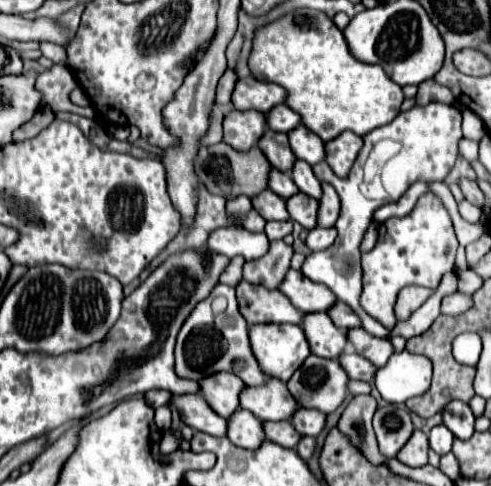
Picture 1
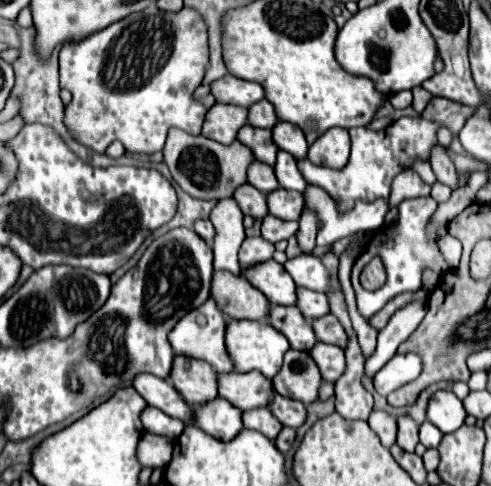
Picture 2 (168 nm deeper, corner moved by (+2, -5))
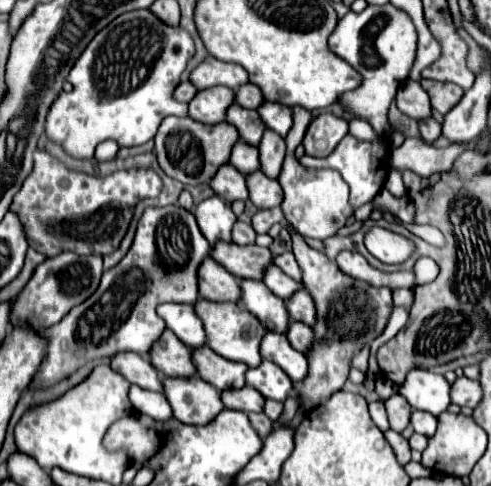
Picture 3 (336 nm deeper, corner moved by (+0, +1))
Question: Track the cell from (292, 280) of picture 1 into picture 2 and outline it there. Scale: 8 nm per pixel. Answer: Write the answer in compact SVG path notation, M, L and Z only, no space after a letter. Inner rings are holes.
M269 260L265 264L257 264L255 268L249 268L243 276L257 290L261 290L271 300L271 304L297 304L297 286L279 262Z

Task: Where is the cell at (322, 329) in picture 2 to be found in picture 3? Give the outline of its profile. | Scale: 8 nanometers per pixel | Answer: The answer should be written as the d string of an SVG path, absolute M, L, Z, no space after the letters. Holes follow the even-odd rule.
M297 290L293 298L287 300L287 310L293 320L299 320L307 326L313 326L315 322L315 304L313 298L305 290Z

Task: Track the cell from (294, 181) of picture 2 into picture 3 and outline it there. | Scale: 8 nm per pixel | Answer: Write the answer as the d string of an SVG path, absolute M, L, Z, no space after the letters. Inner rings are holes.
M267 128L261 138L261 146L257 148L261 154L261 172L265 172L265 176L269 178L277 178L285 156L285 140Z

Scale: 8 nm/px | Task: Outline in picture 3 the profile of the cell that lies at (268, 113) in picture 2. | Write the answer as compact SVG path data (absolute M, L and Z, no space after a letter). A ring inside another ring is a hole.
M247 82L245 86L239 86L239 88L235 90L235 94L237 94L237 104L243 106L243 108L257 110L257 106L263 102L261 90L259 90L255 84L251 84L251 82Z

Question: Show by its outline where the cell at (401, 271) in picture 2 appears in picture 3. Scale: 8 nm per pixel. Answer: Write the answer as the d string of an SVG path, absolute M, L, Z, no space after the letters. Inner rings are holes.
M343 250L337 254L335 258L337 266L347 272L353 278L359 278L363 282L369 282L373 286L387 286L387 288L409 288L413 284L413 272L381 272L377 268L373 268L367 258L359 252L351 252L351 250Z

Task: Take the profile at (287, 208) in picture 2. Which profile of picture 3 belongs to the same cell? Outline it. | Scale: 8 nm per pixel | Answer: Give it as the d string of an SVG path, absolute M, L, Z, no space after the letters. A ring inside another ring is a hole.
M257 170L257 174L247 174L245 184L249 184L249 200L257 208L275 208L283 200L279 182L267 178L259 170Z

